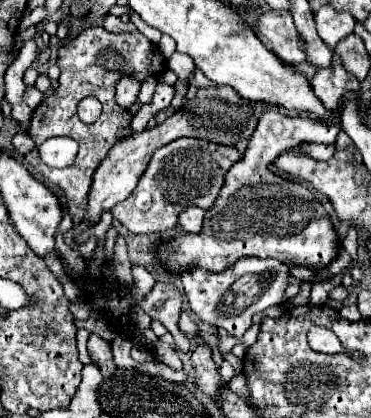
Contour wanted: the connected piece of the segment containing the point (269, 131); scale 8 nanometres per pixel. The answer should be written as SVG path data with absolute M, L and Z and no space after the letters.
M268 110L262 114L252 138L250 146L244 154L244 158L230 168L226 174L226 182L220 190L220 198L214 202L214 206L206 212L204 226L200 234L180 234L176 240L160 244L158 246L158 258L170 272L182 272L190 266L200 266L210 272L224 272L230 266L234 266L240 258L276 258L280 262L286 262L288 266L306 266L310 270L322 270L326 268L336 256L340 238L334 230L334 224L328 220L324 206L320 204L314 194L298 182L284 180L270 172L268 164L284 150L298 146L300 142L328 142L334 144L340 128L334 124L322 124L312 116L282 116L278 110Z

